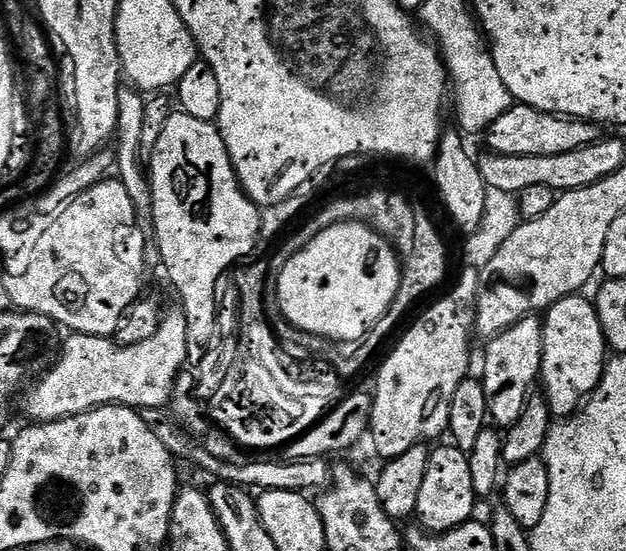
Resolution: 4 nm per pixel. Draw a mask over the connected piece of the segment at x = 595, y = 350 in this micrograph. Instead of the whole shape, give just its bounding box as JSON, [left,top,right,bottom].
[538,295,610,419]

